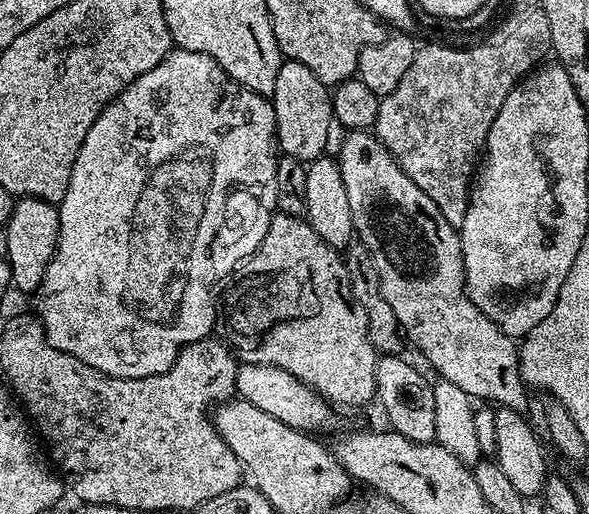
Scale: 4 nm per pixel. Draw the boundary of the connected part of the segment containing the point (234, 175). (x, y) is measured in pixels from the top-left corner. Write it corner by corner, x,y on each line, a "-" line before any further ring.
173,48
158,67
150,67
146,75
138,75
138,79
126,86
100,112
98,119
94,119
94,127
86,131
86,139
82,139
82,147
78,147
78,159
74,159
74,171
70,171
70,187
66,187
66,195
60,200
60,243
34,297
35,312
44,326
48,342
58,351
66,351
74,355
74,359
82,359
82,363
90,363
90,367
106,375
145,377
166,372
180,350
190,343
205,340
211,334
208,332
212,324
218,321
218,297
212,294
216,284
235,274
238,266
247,261
262,243
277,212
277,160
276,120
271,100
243,89
237,81
229,79
226,71
222,71
210,55

